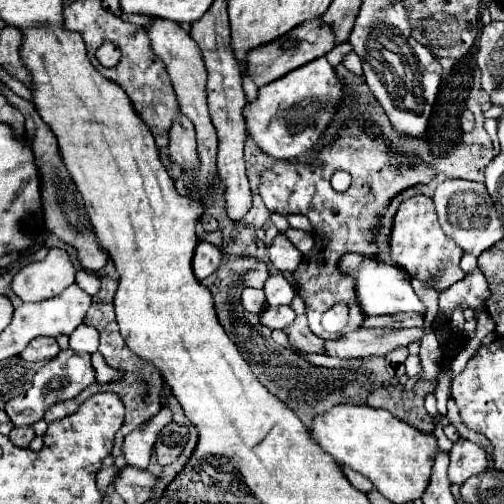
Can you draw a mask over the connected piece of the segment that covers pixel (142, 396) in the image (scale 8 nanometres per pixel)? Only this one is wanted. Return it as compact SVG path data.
M101 278L101 290L93 296L93 304L85 316L85 322L91 324L91 326L97 326L99 334L101 334L101 344L99 344L99 352L103 354L105 362L111 366L111 368L117 368L125 374L123 380L119 382L111 382L111 384L93 384L91 390L111 390L115 394L119 394L119 398L123 400L123 406L125 406L125 422L121 426L121 430L117 432L115 436L115 446L113 446L113 456L115 456L115 464L119 468L125 468L129 466L125 462L125 458L121 456L121 442L125 438L125 434L133 432L137 426L141 426L143 422L147 422L149 418L153 418L159 408L161 408L161 392L163 392L163 380L161 380L161 374L159 370L151 364L151 362L145 362L143 358L137 358L137 354L133 354L121 334L119 334L119 326L117 326L117 320L115 320L115 312L113 312L113 298L115 298L115 292L117 292L117 280L113 278Z

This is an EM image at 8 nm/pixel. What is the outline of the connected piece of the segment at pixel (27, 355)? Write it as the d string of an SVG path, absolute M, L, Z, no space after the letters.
M35 338L33 342L29 342L29 346L21 352L21 356L27 362L43 362L43 360L51 360L55 358L59 352L57 340L55 338Z

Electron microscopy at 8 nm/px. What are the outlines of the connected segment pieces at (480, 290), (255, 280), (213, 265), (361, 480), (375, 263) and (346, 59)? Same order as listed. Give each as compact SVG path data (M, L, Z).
M473 268L469 274L465 274L465 278L461 282L457 282L455 286L451 286L439 294L439 306L447 314L451 314L459 306L463 310L465 308L483 310L487 296L489 296L487 280L479 268Z
M257 262L257 266L249 268L249 270L243 274L241 282L243 282L243 286L247 286L247 288L261 288L261 286L265 284L267 276L269 276L267 264L265 264L265 262Z
M199 242L195 252L193 252L193 272L199 280L207 278L209 274L213 274L221 264L221 252L217 246L207 244L207 242Z
M341 466L341 470L343 470L345 478L351 482L351 486L353 486L353 488L357 488L357 490L361 490L361 492L369 492L369 490L373 488L371 480L369 480L369 478L365 478L365 476L361 476L359 472L355 472L355 470L347 468L347 466Z
M345 254L341 258L341 270L345 270L347 274L353 274L357 298L365 316L395 314L395 312L427 312L425 304L421 302L421 298L415 294L411 286L411 276L397 266L387 266L379 260L359 256L359 254Z
M349 52L349 54L345 54L345 56L343 56L343 66L345 66L349 72L353 72L353 74L359 74L359 76L361 76L361 60L357 58L357 54L355 54L355 52Z

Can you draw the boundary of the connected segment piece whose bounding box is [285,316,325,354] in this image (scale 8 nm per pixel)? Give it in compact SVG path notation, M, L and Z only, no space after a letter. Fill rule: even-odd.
M297 316L297 318L289 324L289 328L287 328L285 332L287 332L287 336L291 338L291 342L293 342L293 346L295 346L297 350L323 354L323 344L325 344L325 342L323 342L321 338L317 338L317 336L309 330L305 316Z

